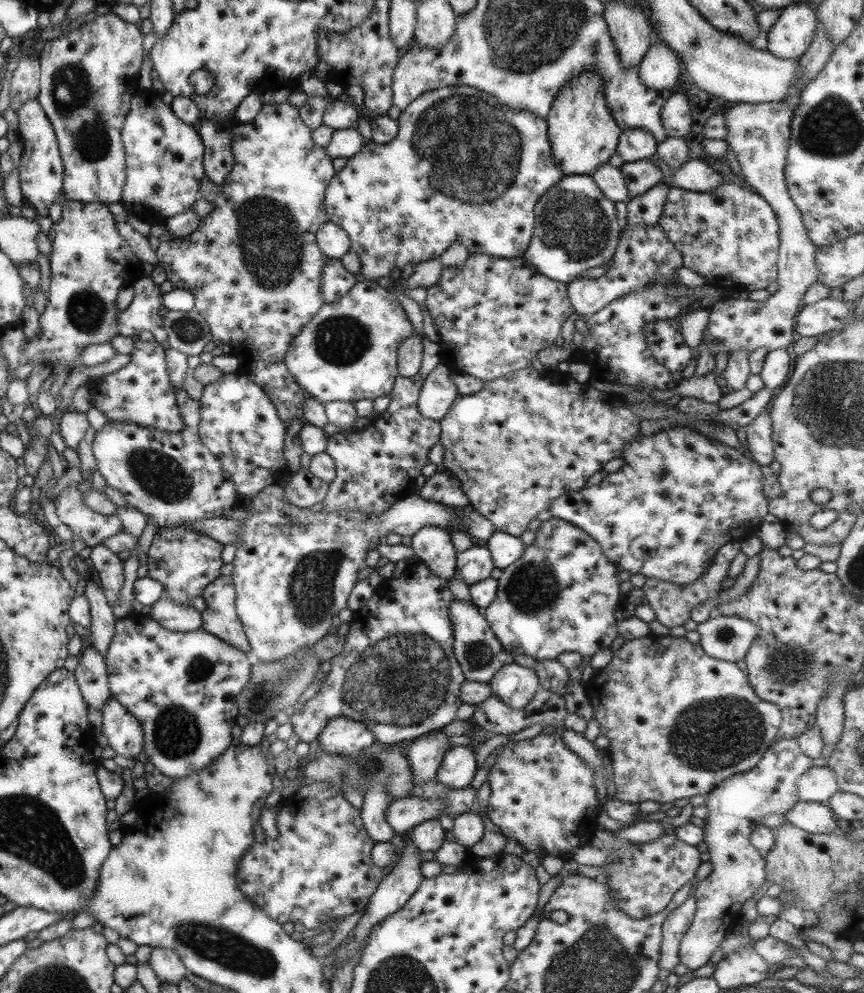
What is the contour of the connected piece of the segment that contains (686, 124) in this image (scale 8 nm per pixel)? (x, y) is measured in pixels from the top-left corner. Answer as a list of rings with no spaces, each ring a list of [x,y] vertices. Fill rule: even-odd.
[[[673,91],[660,111],[660,120],[667,137],[682,138],[689,130],[692,119],[688,99],[683,91]]]

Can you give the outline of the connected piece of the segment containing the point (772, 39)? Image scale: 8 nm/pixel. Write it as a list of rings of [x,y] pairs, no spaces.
[[[795,2],[779,10],[777,20],[766,33],[766,50],[777,59],[799,59],[810,46],[818,24],[808,5]]]

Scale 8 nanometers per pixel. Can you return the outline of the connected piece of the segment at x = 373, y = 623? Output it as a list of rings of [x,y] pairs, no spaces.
[[[411,562],[401,572],[399,578],[384,580],[374,591],[371,591],[371,594],[371,598],[359,610],[352,613],[349,622],[350,629],[345,636],[343,649],[337,654],[337,657],[332,657],[328,661],[331,668],[325,680],[320,684],[319,691],[306,701],[298,712],[289,710],[292,734],[297,736],[298,742],[306,742],[307,744],[313,742],[325,728],[327,721],[338,716],[344,716],[355,722],[360,722],[372,734],[374,740],[381,742],[381,744],[396,744],[404,740],[409,741],[421,734],[425,734],[425,732],[437,731],[456,719],[455,710],[462,703],[459,693],[464,676],[452,652],[453,631],[448,610],[454,597],[448,590],[448,582],[439,579],[431,571],[427,570],[421,562]]]

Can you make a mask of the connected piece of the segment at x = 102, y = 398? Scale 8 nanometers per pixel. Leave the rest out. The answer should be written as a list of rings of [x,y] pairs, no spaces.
[[[155,341],[134,342],[131,361],[109,374],[88,382],[91,406],[111,420],[131,421],[165,432],[179,432],[182,422],[176,405],[174,388],[165,370],[165,351]]]

